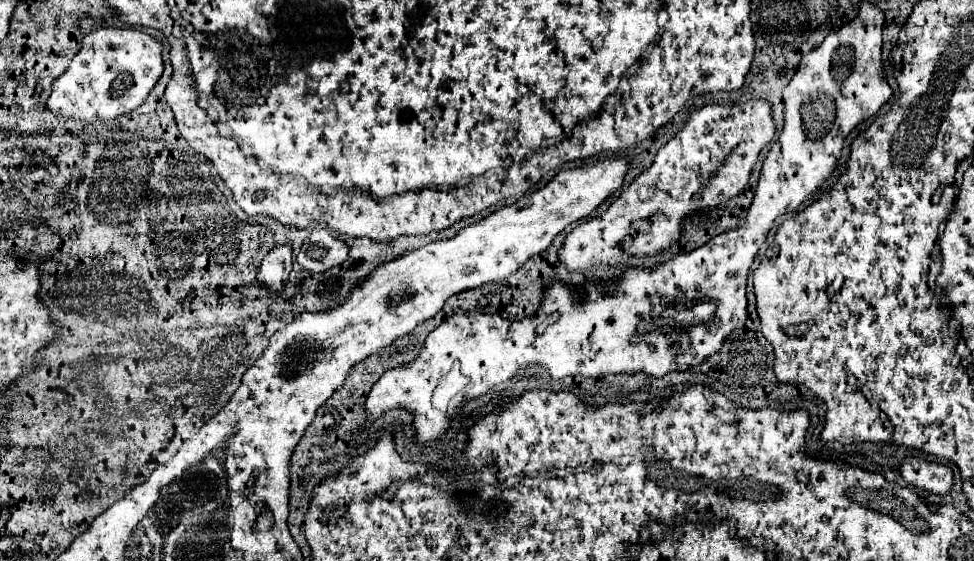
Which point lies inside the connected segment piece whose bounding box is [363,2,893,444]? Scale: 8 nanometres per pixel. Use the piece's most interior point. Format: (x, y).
(838, 85)

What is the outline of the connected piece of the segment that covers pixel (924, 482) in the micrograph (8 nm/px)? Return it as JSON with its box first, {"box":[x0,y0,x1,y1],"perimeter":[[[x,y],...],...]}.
{"box":[901,458,953,496],"perimeter":[[[907,458],[901,464],[901,476],[911,486],[927,490],[931,494],[945,496],[953,484],[953,472],[949,466],[927,462],[923,458]]]}

